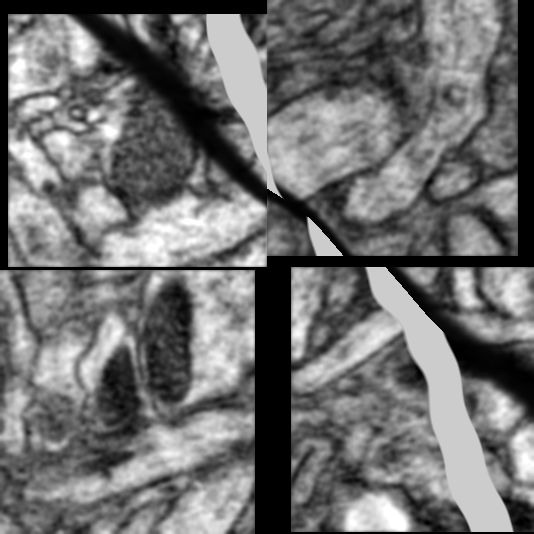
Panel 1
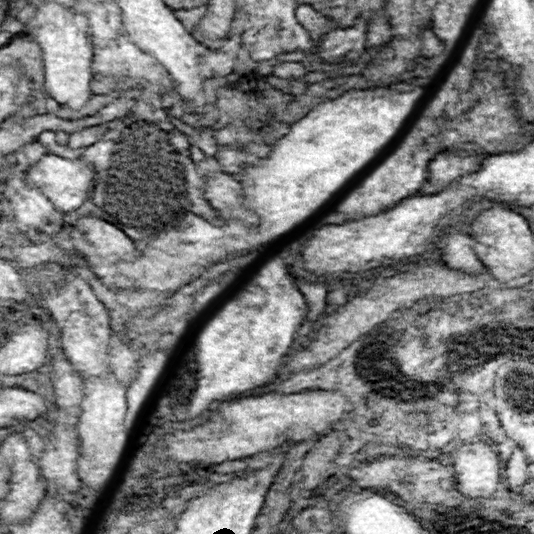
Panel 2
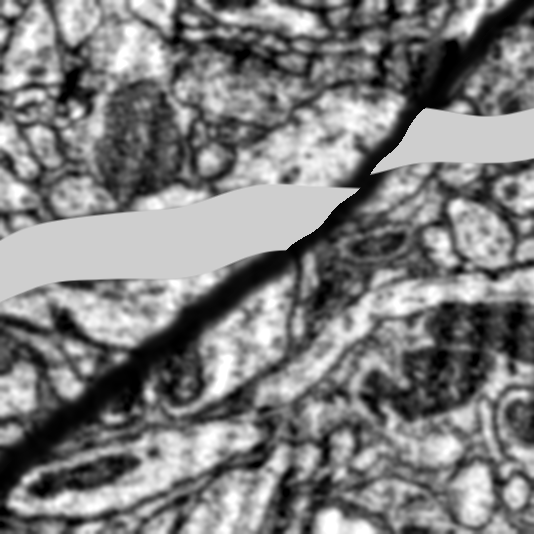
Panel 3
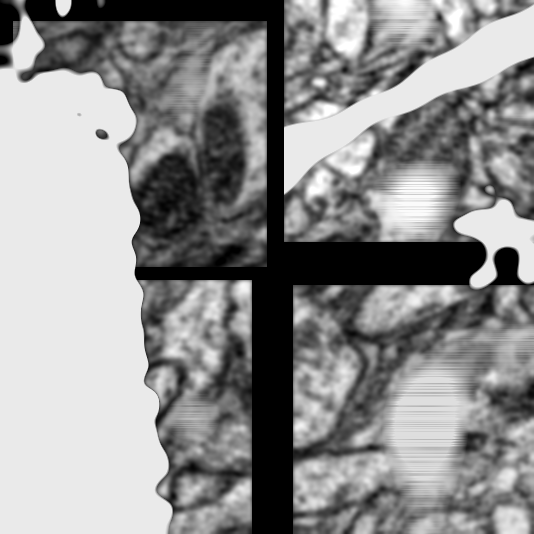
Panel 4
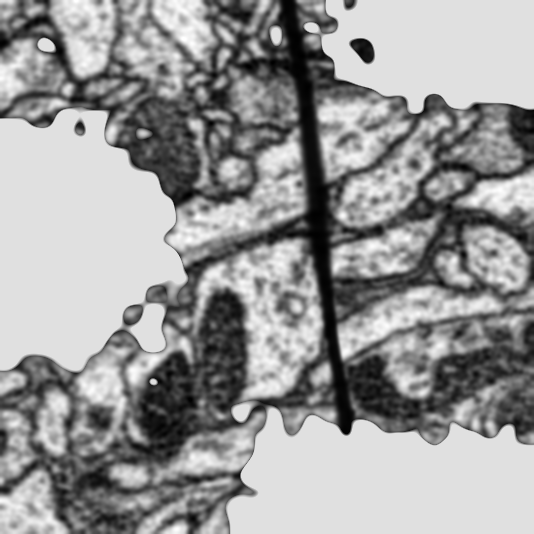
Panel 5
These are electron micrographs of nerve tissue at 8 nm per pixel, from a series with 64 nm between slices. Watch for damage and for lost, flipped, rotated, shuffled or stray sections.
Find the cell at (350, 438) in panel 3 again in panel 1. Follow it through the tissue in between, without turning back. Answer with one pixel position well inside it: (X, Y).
(351, 443)

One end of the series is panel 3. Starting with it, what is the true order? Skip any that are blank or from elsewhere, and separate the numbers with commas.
3, 1, 5, 2, 4

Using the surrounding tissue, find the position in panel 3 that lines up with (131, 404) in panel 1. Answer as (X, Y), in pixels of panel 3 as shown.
(137, 408)

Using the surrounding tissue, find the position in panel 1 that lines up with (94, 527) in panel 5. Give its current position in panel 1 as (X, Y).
(51, 532)

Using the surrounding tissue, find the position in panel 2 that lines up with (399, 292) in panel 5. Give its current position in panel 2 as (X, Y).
(399, 272)

